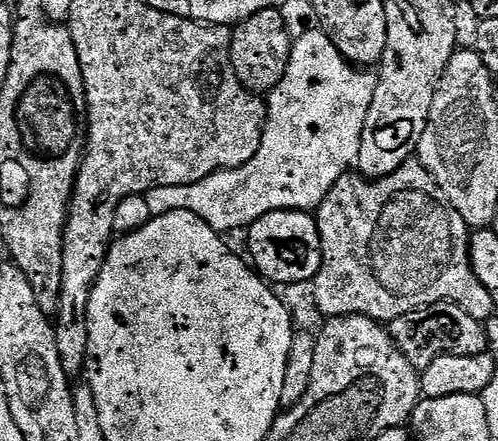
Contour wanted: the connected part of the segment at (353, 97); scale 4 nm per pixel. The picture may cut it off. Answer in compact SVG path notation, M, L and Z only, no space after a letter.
M308 29L301 33L303 35L300 38L298 35L294 39L285 76L270 91L267 127L263 130L263 140L257 156L253 156L253 160L241 168L219 170L197 184L159 187L159 198L163 198L167 206L191 206L189 212L203 218L214 230L220 232L239 230L242 226L243 229L250 228L266 214L278 210L314 211L323 205L327 195L334 191L338 182L350 171L351 165L360 161L363 129L367 126L367 117L375 102L375 82L369 75L354 70L359 68L348 61L330 33L322 34L315 29Z

